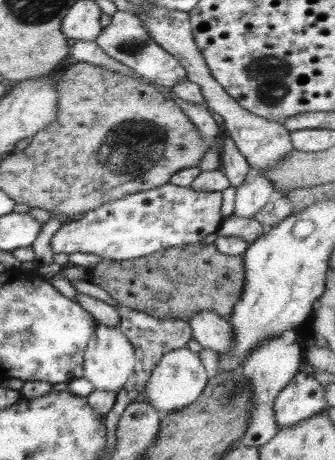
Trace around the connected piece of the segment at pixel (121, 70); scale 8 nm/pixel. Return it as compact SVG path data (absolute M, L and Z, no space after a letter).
M76 40L73 46L71 46L71 51L68 52L69 55L72 56L77 62L89 62L89 64L93 64L93 66L101 66L101 68L109 69L111 72L115 72L115 74L121 74L121 76L129 76L129 78L135 78L135 80L139 80L139 82L145 82L145 84L149 84L149 86L153 86L157 92L160 92L163 96L167 96L169 92L171 92L171 88L159 87L157 85L153 85L153 83L147 83L147 81L143 81L139 75L133 73L133 70L127 69L127 67L123 65L119 65L117 61L107 57L105 52L99 49L99 46L95 45L94 42L81 42L80 40Z

